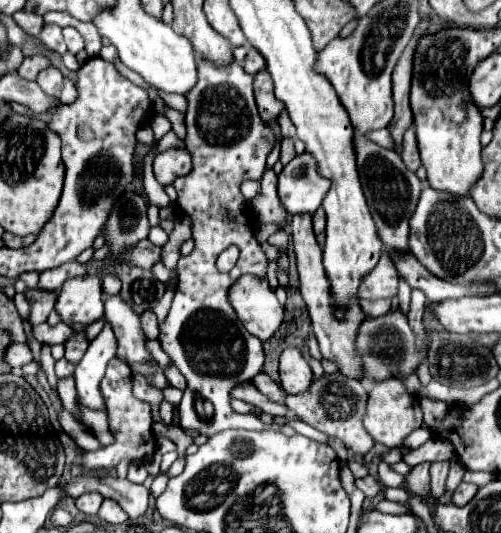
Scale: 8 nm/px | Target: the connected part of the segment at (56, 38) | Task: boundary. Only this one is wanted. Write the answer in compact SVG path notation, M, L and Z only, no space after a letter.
M45 24L43 30L41 30L41 34L39 34L39 38L45 42L47 48L51 48L51 50L55 50L55 52L59 52L59 54L65 54L67 46L65 46L65 42L63 42L63 34L61 34L61 28L59 28L59 26L55 26L55 24Z

